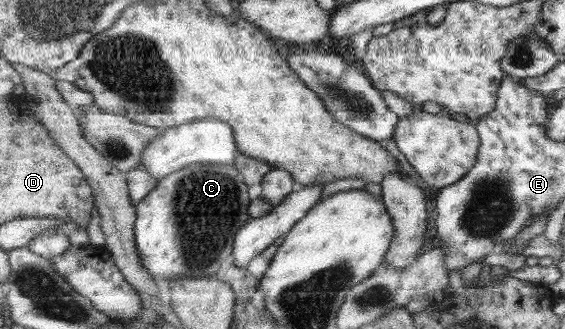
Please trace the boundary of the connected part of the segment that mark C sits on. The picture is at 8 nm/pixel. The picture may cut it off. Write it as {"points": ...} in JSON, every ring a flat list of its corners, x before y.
{"points":[[193,164,179,172,161,179,157,188,152,190,136,206,136,242,142,264,153,277,168,282,177,277,211,277,215,278,223,262,234,254,238,233,251,219,249,208,249,185,239,169,233,166,215,166,215,164]]}

